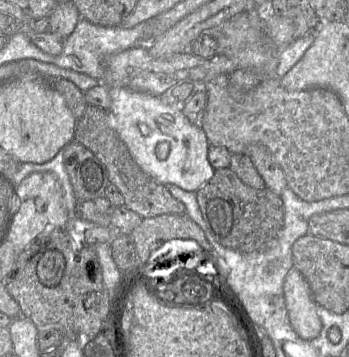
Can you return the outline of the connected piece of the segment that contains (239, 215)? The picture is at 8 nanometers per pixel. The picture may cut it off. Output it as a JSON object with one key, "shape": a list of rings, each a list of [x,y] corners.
{"shape":[[[215,169],[213,177],[197,192],[196,199],[206,228],[214,241],[240,253],[263,252],[276,244],[284,224],[284,205],[280,196],[268,188],[254,189],[243,183],[230,169]]]}

